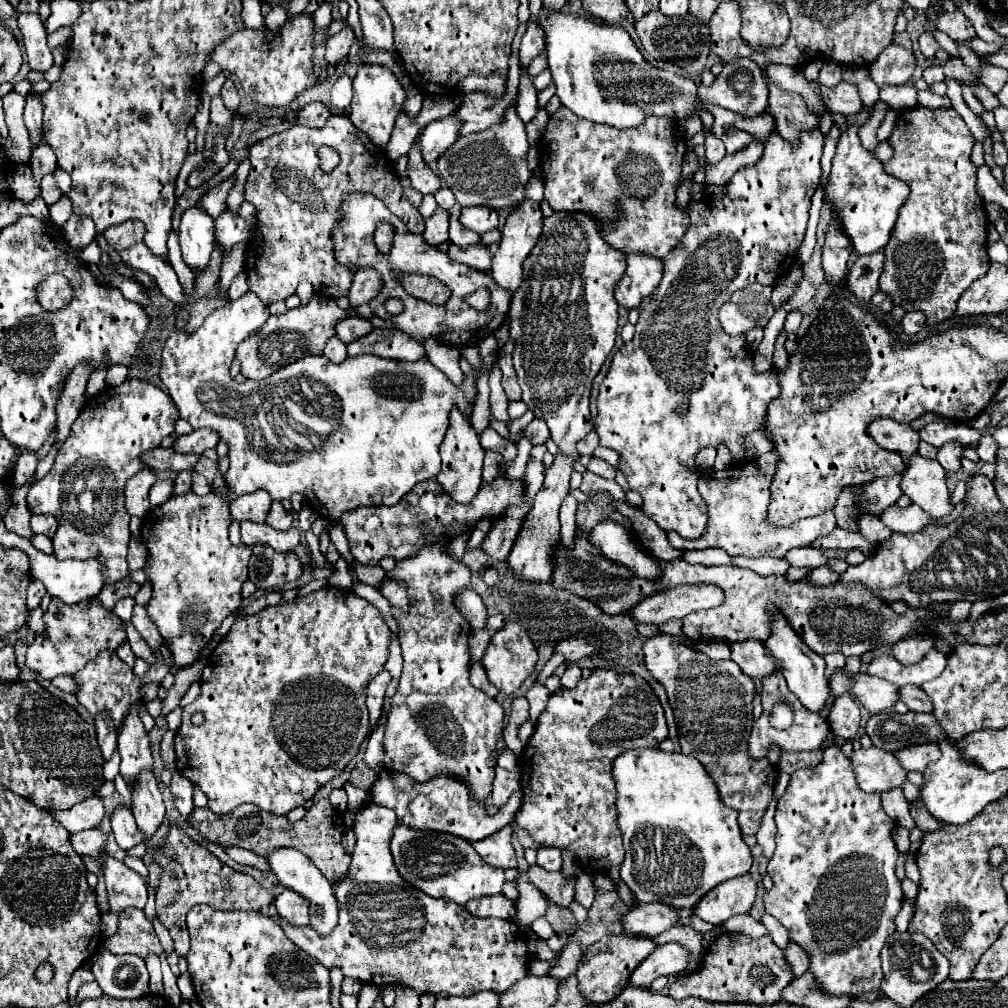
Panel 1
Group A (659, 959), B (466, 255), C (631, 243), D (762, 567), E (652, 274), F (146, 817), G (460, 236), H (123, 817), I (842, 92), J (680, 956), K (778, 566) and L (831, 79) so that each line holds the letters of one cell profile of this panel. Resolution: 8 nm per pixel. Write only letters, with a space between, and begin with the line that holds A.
A J
B
C
D K
E
F
G
H
I
L

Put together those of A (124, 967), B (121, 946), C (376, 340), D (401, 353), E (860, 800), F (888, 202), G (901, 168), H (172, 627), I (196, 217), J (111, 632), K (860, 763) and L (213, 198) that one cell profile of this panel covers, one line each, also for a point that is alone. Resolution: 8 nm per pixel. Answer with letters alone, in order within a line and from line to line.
A
B
C D
E
F
G
H
I
J
K
L

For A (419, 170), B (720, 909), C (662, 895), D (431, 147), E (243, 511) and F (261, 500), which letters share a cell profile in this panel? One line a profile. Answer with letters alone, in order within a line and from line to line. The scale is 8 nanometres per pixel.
A
B
C
D
E F

